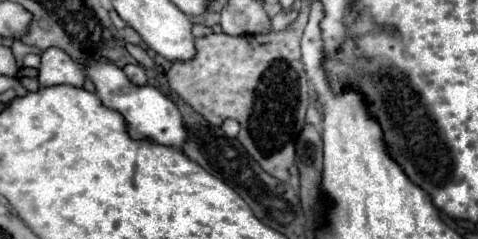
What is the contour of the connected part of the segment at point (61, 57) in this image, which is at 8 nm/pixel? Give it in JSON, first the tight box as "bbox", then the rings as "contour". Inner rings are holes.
{"bbox":[38,48,84,88],"contour":[[[48,48],[42,52],[42,64],[38,68],[40,86],[70,84],[82,88],[84,72],[82,68],[60,48]]]}

